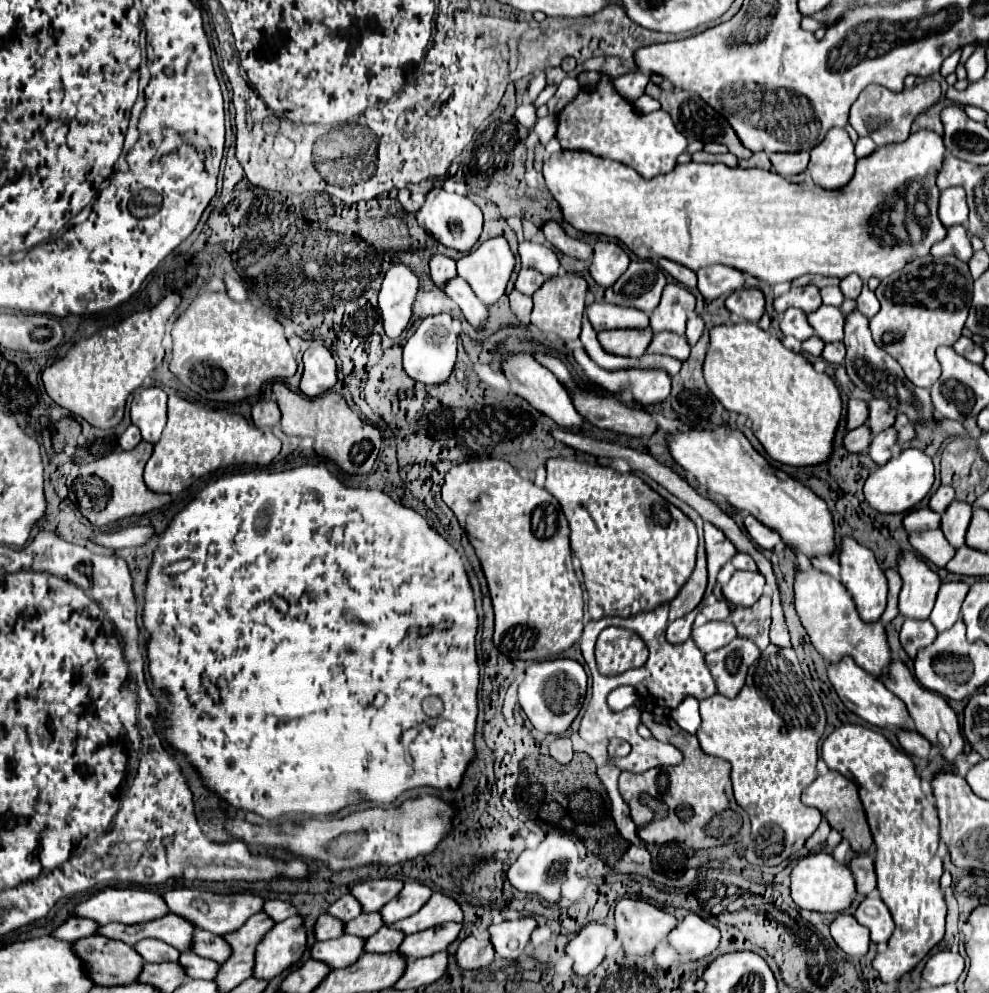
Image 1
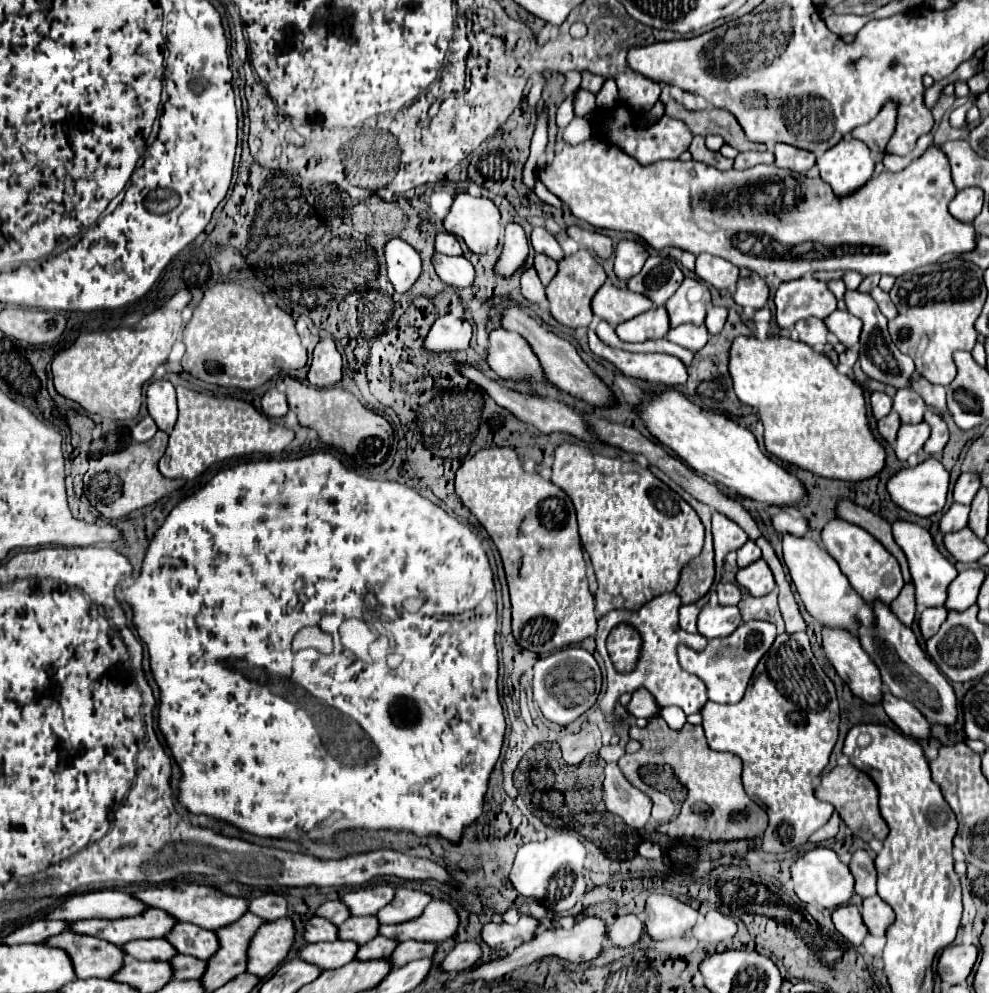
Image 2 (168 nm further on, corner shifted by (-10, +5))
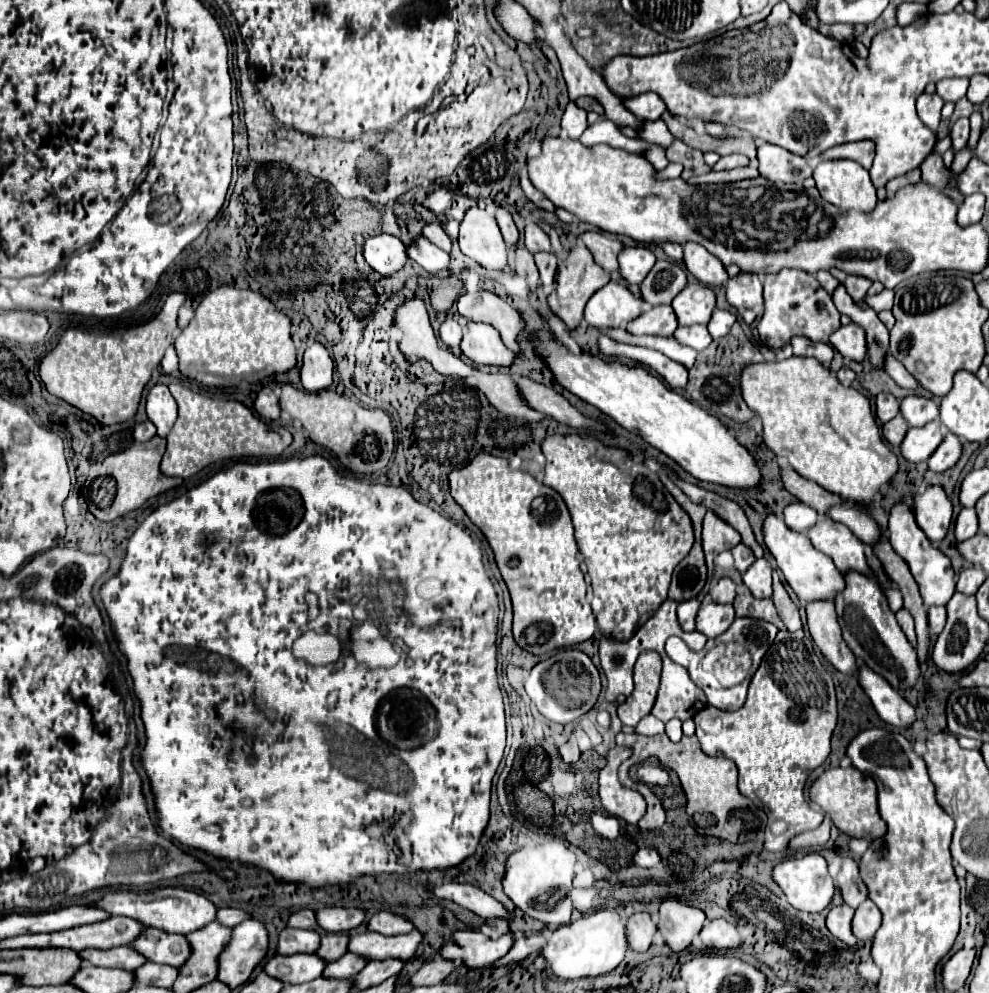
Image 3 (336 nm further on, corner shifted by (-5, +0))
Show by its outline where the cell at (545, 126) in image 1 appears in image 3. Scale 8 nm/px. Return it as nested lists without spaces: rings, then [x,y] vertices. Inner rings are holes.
[[[640,93],[638,97],[624,97],[622,101],[626,109],[630,109],[630,113],[638,113],[638,117],[650,121],[660,119],[660,115],[666,109],[664,101],[656,93]]]

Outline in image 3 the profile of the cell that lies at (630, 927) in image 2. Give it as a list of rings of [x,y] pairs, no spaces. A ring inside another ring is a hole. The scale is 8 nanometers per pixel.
[[[640,913],[632,915],[626,922],[626,931],[628,945],[634,951],[645,952],[653,943],[655,933],[657,932],[656,924],[652,921],[649,913]],[[636,937],[636,939],[634,939]]]

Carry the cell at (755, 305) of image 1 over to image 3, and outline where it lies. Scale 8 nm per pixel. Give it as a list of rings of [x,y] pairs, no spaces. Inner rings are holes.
[[[740,273],[732,279],[728,279],[726,299],[736,309],[760,311],[764,305],[764,297],[762,297],[762,283],[760,283],[758,275]]]

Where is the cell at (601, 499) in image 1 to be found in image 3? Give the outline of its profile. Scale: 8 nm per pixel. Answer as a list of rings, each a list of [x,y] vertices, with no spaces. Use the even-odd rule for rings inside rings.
[[[550,435],[542,443],[546,455],[544,483],[556,489],[570,511],[574,537],[588,565],[594,599],[592,611],[606,635],[630,639],[646,623],[668,595],[674,567],[688,555],[694,543],[694,529],[688,513],[664,489],[658,475],[644,463],[632,463],[630,455],[616,447],[606,447],[596,439],[580,435]]]

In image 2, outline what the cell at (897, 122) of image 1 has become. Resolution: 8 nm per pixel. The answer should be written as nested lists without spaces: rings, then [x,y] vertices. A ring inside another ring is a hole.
[[[885,104],[883,112],[875,120],[865,126],[859,126],[851,132],[851,138],[857,138],[867,144],[867,148],[875,154],[881,154],[889,142],[891,132],[895,130],[895,104]]]

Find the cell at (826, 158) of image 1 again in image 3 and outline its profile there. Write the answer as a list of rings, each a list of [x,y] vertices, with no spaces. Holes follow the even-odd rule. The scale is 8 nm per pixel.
[[[820,161],[814,181],[820,195],[842,211],[872,211],[876,207],[876,187],[868,171],[854,161]]]

